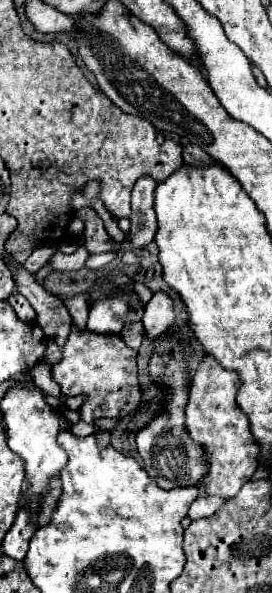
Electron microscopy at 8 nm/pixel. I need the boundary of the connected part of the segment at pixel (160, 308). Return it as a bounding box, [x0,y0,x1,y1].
[142,293,174,341]

